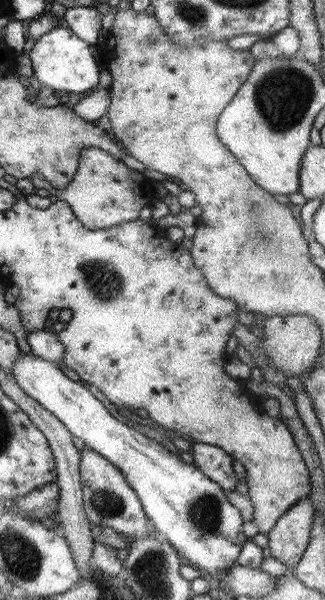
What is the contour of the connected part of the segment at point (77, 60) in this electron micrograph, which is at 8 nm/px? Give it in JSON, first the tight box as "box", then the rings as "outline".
{"box":[28,27,99,94],"outline":[[[55,27],[34,41],[28,54],[32,62],[33,78],[51,92],[80,94],[99,84],[99,69],[92,46],[78,39],[68,28]]]}

